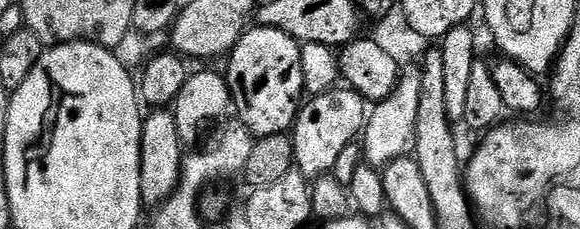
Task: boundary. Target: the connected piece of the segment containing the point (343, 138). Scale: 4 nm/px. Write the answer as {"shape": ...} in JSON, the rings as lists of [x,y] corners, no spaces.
{"shape":[[[334,89],[323,93],[314,94],[313,100],[306,102],[302,106],[301,113],[297,117],[297,122],[291,128],[291,142],[293,145],[293,161],[296,170],[306,177],[320,177],[328,175],[333,170],[335,161],[339,161],[339,153],[347,149],[349,143],[354,142],[364,132],[367,118],[367,100],[359,92],[352,89]]]}

